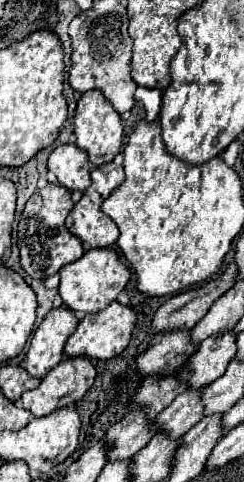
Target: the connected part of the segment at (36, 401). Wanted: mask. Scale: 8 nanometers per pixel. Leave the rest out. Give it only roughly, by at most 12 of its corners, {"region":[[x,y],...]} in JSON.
{"region":[[84,356],[64,358],[22,394],[22,408],[48,416],[78,402],[96,370]]}

